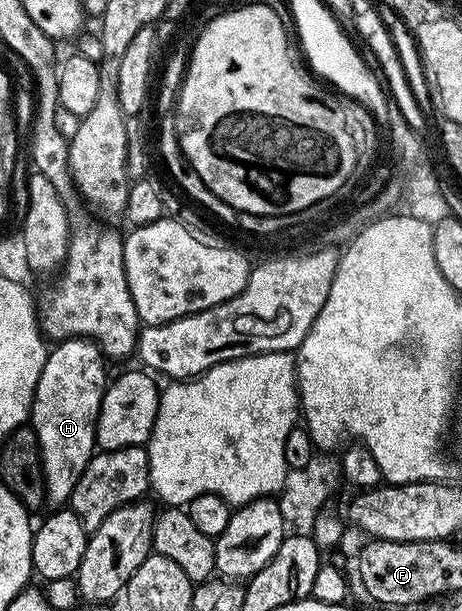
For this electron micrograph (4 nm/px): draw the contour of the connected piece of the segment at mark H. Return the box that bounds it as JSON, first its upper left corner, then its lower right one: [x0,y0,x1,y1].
[29,337,109,507]

